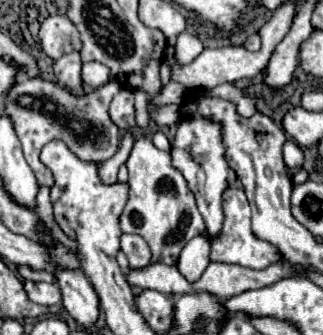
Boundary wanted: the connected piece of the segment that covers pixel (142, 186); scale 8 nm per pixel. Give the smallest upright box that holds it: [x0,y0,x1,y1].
[120,138,206,266]

